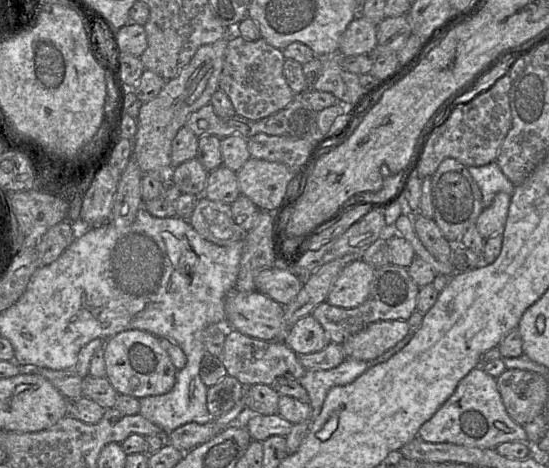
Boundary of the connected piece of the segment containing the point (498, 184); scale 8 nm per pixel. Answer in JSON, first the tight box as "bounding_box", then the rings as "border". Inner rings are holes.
{"bounding_box":[466,160,515,208],"border":[[[496,160],[482,166],[466,166],[482,194],[483,208],[491,205],[495,195],[505,192],[510,195],[515,185],[504,175]]]}

